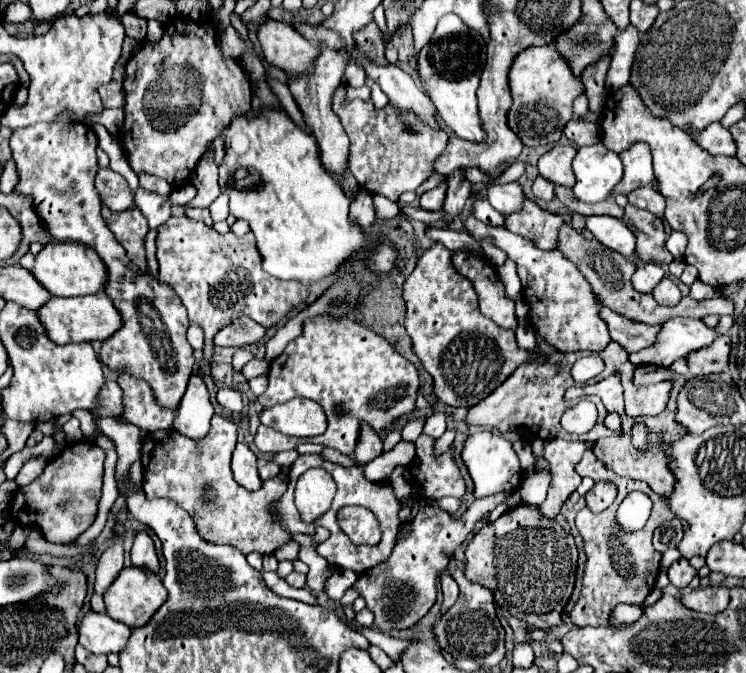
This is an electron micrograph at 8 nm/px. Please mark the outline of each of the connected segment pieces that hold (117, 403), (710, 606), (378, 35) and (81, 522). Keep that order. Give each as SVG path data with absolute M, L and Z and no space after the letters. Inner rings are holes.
M107 382L105 384L105 392L101 392L101 404L103 408L95 408L93 414L97 416L119 416L123 414L125 406L123 406L123 390L119 388L117 382Z
M727 586L697 588L697 590L691 590L685 596L681 596L681 602L695 612L719 614L729 604L729 588Z
M371 22L354 33L357 52L363 52L363 56L375 64L389 64L385 58L385 42L382 32L375 22Z
M79 440L75 444L67 444L67 448L57 454L55 458L51 458L45 466L45 470L41 472L39 478L35 478L31 484L19 488L19 492L13 498L13 510L19 512L19 508L25 508L27 512L35 514L31 518L35 518L35 526L39 526L41 534L45 540L53 542L53 544L71 544L77 540L77 536L81 536L95 520L97 516L97 504L101 500L101 486L103 486L103 462L105 462L105 454L101 452L101 448L91 442L91 440Z

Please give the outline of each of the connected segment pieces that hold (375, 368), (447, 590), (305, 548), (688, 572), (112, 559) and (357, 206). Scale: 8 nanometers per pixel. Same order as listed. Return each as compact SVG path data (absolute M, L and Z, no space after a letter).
M319 314L303 322L301 336L289 342L283 354L269 364L267 378L269 386L259 396L261 408L271 408L279 402L303 396L323 406L329 428L321 436L293 440L267 426L259 426L255 434L255 448L263 454L293 450L303 442L335 448L343 454L353 454L363 424L373 428L377 434L387 430L395 420L415 410L419 390L417 368L397 352L393 342L349 318L335 318L329 314Z
M443 572L443 576L441 576L441 590L443 590L441 614L445 614L445 612L457 602L457 596L459 596L459 586L457 586L457 582L449 576L449 572Z
M317 528L313 536L305 536L305 534L297 534L295 540L301 544L301 550L299 550L299 560L303 560L307 566L309 566L309 572L307 572L307 586L315 592L323 590L323 582L329 578L329 574L333 572L331 564L321 558L317 552L315 552L315 544L317 542L323 542L325 538L329 536L329 532L325 528Z
M679 558L679 560L673 562L673 564L669 566L669 570L667 570L669 582L671 582L675 588L687 588L695 574L697 574L697 570L689 564L687 558Z
M111 544L99 558L95 592L103 594L109 588L109 584L117 578L121 568L123 568L123 546L121 544Z
M361 190L355 200L351 202L351 218L355 218L361 228L369 228L375 220L375 212L373 212L373 202L371 202L371 194Z

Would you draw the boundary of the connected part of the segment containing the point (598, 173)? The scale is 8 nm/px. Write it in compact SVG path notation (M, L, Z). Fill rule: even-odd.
M601 142L593 146L581 146L573 158L575 186L573 192L583 202L601 202L609 196L613 186L623 176L623 164L619 154L609 152Z

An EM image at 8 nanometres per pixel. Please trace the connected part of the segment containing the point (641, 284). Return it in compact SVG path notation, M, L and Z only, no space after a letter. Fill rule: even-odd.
M647 262L647 264L641 264L635 274L633 274L633 288L641 294L651 294L653 286L657 286L663 278L663 268L653 264L653 262Z

